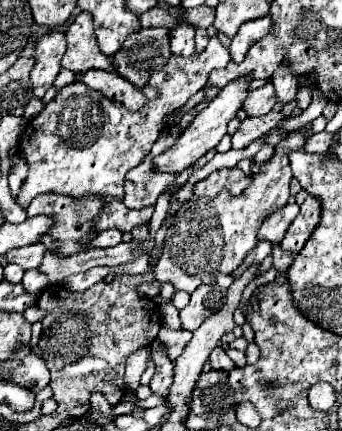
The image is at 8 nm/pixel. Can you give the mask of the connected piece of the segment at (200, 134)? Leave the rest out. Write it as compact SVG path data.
M246 74L246 76L240 76L238 80L232 80L230 84L226 84L218 96L214 100L208 102L208 106L204 110L200 110L196 114L196 118L192 120L192 124L180 134L180 138L174 142L174 146L160 154L156 160L154 160L154 166L160 168L160 172L182 172L186 170L190 164L194 164L200 156L204 156L208 150L212 150L220 140L222 136L226 134L226 126L228 122L236 116L236 112L242 108L246 96L248 96L248 84L250 84L252 76Z

